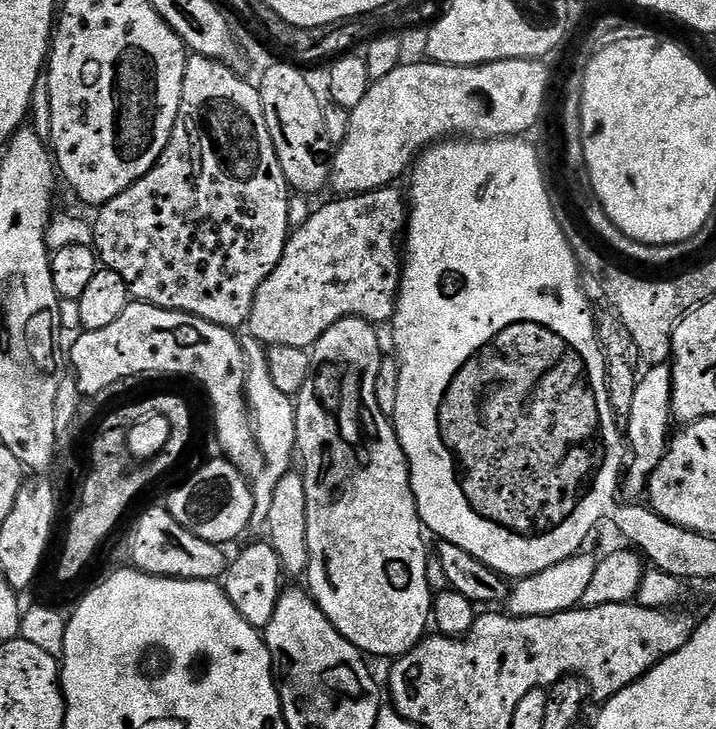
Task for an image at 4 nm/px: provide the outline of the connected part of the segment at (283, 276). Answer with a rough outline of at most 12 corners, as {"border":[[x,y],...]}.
{"border":[[344,194],[289,235],[247,331],[312,345],[396,312],[409,205]]}

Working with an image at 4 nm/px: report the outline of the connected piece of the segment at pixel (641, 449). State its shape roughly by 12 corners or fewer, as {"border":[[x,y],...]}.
{"border":[[648,368],[624,433],[622,492],[636,500],[667,452],[672,370]]}

